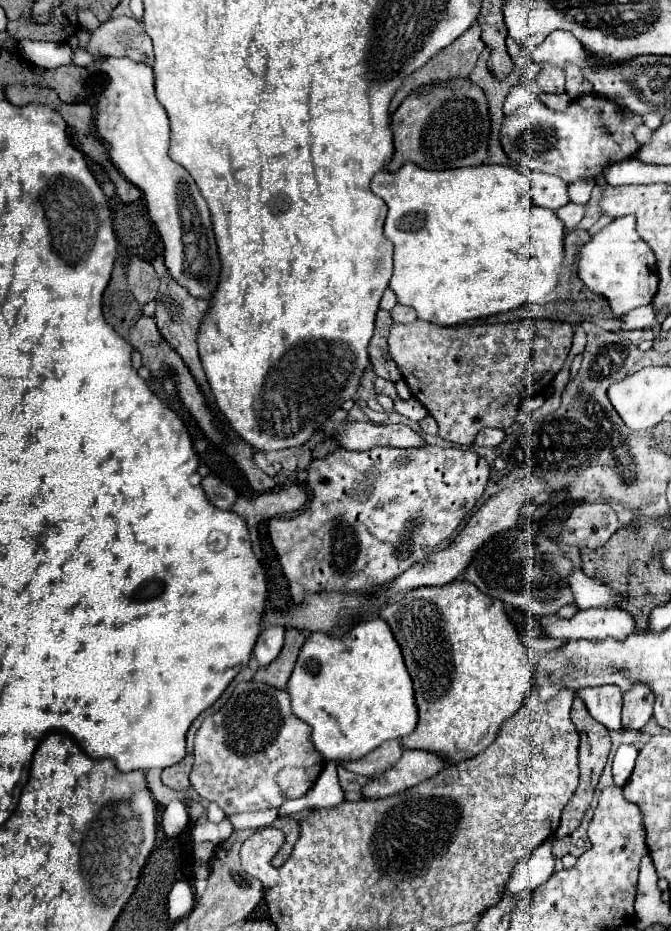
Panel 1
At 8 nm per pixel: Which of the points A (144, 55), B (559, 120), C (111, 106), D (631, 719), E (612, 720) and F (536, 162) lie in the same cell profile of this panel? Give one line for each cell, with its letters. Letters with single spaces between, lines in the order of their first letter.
A
B F
C
D
E

